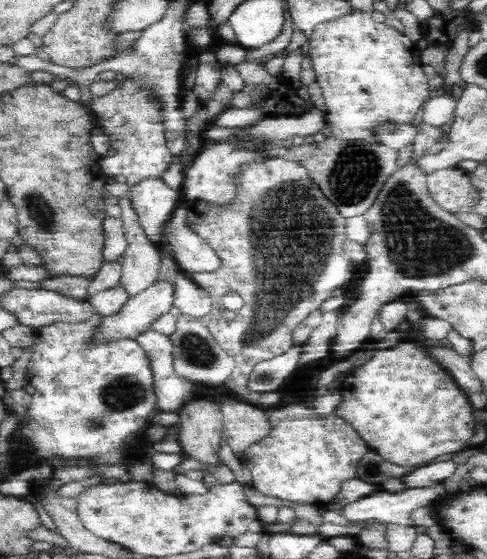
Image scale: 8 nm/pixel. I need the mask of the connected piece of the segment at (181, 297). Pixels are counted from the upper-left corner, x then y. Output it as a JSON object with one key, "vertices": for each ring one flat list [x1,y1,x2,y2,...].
{"vertices":[[179,272,175,277,177,293,174,306,181,310,182,315,190,318,205,317,212,310,212,299,207,292,195,285,187,275]]}

